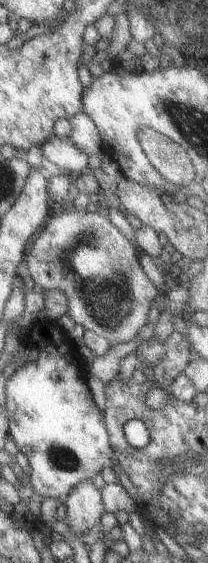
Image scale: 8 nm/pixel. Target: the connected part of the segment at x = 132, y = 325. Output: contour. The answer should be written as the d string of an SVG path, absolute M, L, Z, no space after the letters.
M93 207L83 211L50 214L24 252L21 270L28 284L38 284L45 290L60 290L67 295L66 313L75 323L98 334L110 345L133 340L141 326L147 323L151 301L158 290L141 271L134 246L116 227L109 223L107 216L101 216Z

